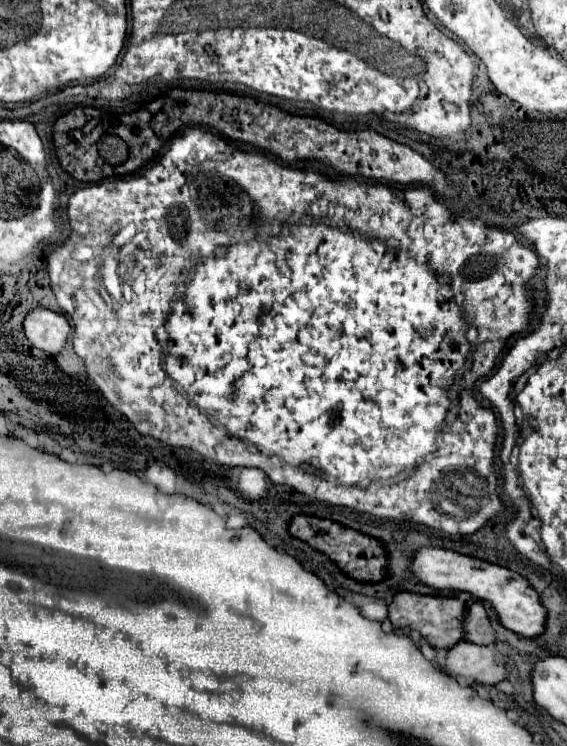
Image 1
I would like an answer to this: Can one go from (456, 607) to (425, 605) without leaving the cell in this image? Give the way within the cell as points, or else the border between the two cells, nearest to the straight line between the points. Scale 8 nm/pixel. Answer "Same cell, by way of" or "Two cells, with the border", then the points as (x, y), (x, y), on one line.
Same cell, by way of (441, 614)

